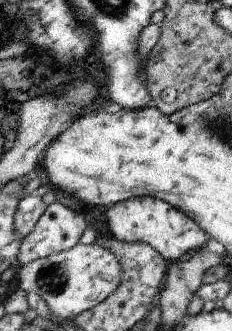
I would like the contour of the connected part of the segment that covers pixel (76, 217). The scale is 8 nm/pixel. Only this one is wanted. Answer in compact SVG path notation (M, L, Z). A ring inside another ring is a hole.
M60 200L47 205L34 229L21 239L19 265L70 249L87 227L84 211L76 212Z

